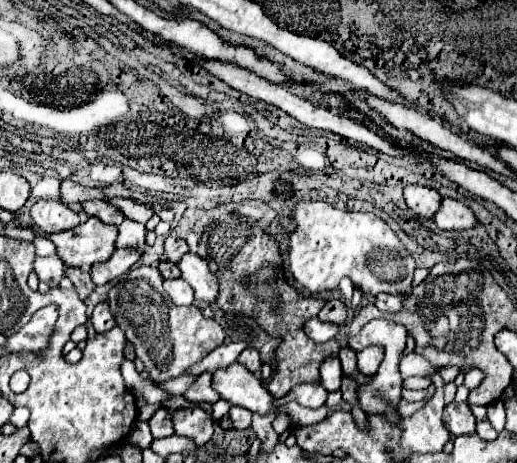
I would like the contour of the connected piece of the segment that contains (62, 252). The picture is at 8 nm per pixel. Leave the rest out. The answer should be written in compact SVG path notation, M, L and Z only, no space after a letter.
M90 216L84 224L48 236L58 250L58 256L68 266L92 266L96 262L106 262L116 246L118 226L102 224L102 220Z

